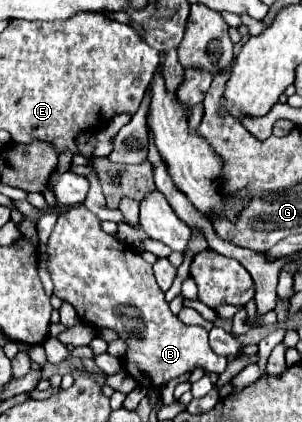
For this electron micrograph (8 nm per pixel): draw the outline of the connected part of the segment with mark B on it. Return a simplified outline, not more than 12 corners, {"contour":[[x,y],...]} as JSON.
{"contour":[[85,206],[49,238],[53,294],[127,344],[161,388],[225,372],[207,330],[171,314],[151,264]]}

